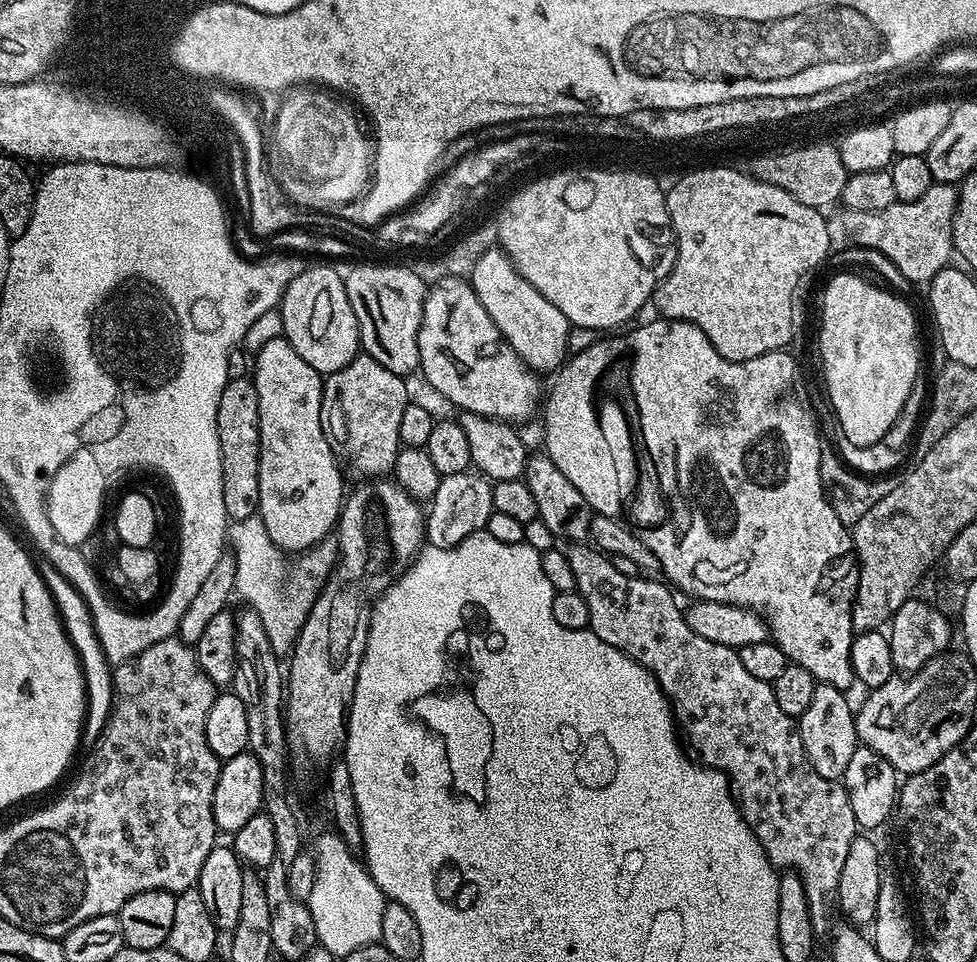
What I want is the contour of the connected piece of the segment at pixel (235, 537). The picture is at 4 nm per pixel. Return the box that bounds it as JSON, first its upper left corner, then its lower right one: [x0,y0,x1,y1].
[228,514,339,656]

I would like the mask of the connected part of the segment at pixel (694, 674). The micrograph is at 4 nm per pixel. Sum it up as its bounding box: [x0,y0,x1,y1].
[567,542,858,937]

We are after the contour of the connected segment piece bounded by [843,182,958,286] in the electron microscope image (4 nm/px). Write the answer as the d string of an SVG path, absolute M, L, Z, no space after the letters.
M933 183L918 202L909 204L894 203L886 206L886 210L877 212L845 211L844 232L857 248L878 250L902 270L909 285L927 285L933 278L949 267L953 259L952 223L956 213L957 189L950 184Z

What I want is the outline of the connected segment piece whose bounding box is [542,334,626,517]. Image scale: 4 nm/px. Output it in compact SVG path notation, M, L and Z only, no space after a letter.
M608 334L594 346L587 350L575 353L555 373L552 388L547 389L546 401L542 406L544 416L544 448L543 451L554 462L575 488L586 498L593 513L601 516L619 517L620 511L616 509L616 470L612 469L613 460L608 460L611 454L609 448L604 448L604 440L600 440L600 432L596 432L596 420L592 420L592 408L588 403L594 398L592 392L600 375L611 369L620 357L625 355L625 337Z

